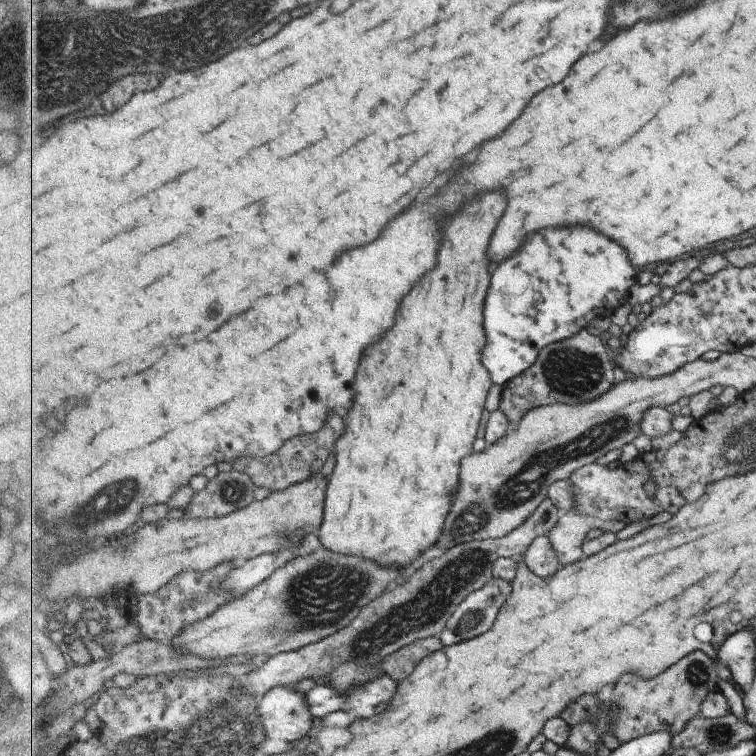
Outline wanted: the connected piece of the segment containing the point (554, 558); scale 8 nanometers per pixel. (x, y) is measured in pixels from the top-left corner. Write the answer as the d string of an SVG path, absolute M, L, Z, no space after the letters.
M549 536L536 538L525 554L526 565L540 577L554 575L561 570L559 555Z

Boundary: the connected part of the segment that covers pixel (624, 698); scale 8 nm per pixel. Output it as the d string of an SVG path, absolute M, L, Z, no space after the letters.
M705 651L685 656L681 662L653 680L643 680L627 674L625 678L621 678L613 692L613 698L617 698L617 702L613 702L612 706L618 709L620 718L612 732L613 736L622 745L659 730L666 730L673 736L679 734L686 729L687 722L700 716L705 697L718 690L718 680L717 662Z

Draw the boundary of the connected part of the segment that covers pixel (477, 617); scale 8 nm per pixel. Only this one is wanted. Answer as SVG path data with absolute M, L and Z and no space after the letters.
M495 577L483 588L469 594L449 618L444 632L439 636L443 646L458 645L491 630L513 589L512 582Z

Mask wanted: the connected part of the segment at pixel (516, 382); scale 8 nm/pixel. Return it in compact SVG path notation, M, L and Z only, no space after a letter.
M589 329L580 330L570 339L557 341L547 345L537 357L536 364L523 374L516 376L505 384L500 408L510 418L512 427L521 422L524 416L533 409L557 403L584 403L592 401L608 392L615 385L615 364L609 358L609 351L603 340L594 335Z

